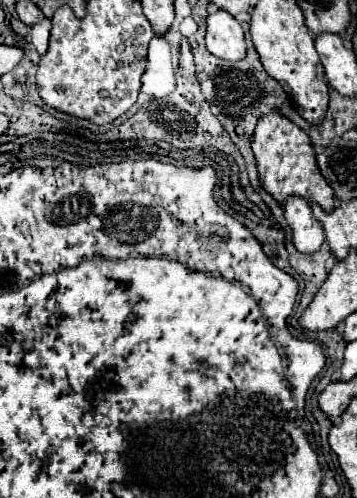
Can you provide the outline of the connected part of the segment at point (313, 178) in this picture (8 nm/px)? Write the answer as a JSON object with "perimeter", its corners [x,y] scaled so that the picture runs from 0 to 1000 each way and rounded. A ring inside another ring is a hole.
{"perimeter":[[[756,227],[734,235],[734,243],[723,243],[706,271],[706,303],[723,331],[728,371],[784,412],[796,412],[818,392],[857,400],[868,412],[896,412],[913,428],[924,428],[947,412],[947,400],[936,396],[936,388],[924,388],[924,371],[913,371],[913,363],[902,363],[891,347],[885,311],[863,271],[818,243],[801,243],[801,235],[790,235],[784,227]]]}

